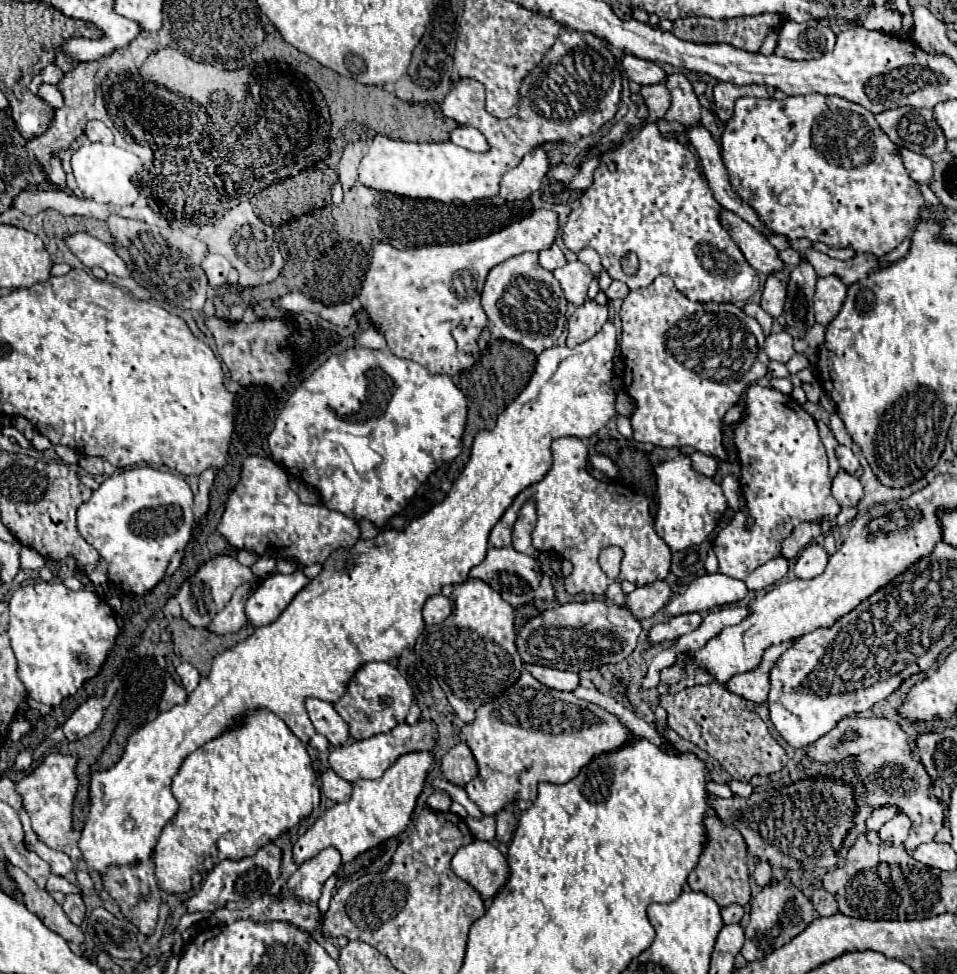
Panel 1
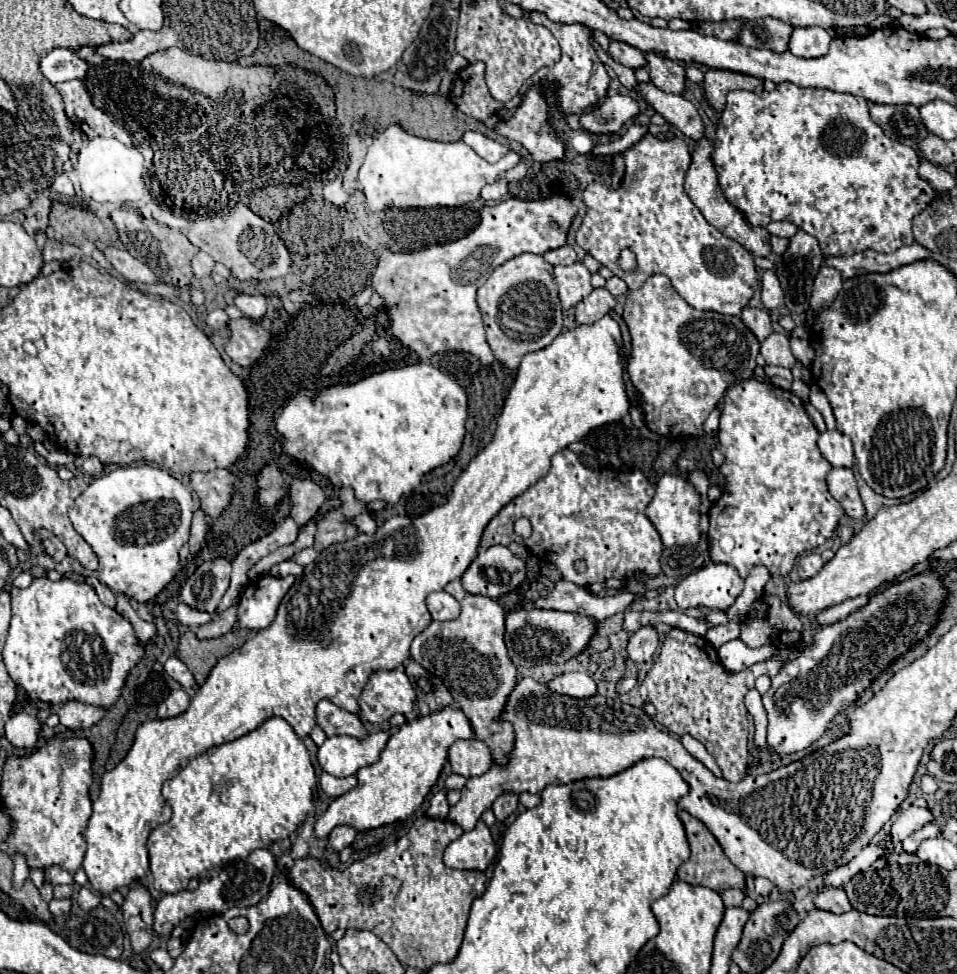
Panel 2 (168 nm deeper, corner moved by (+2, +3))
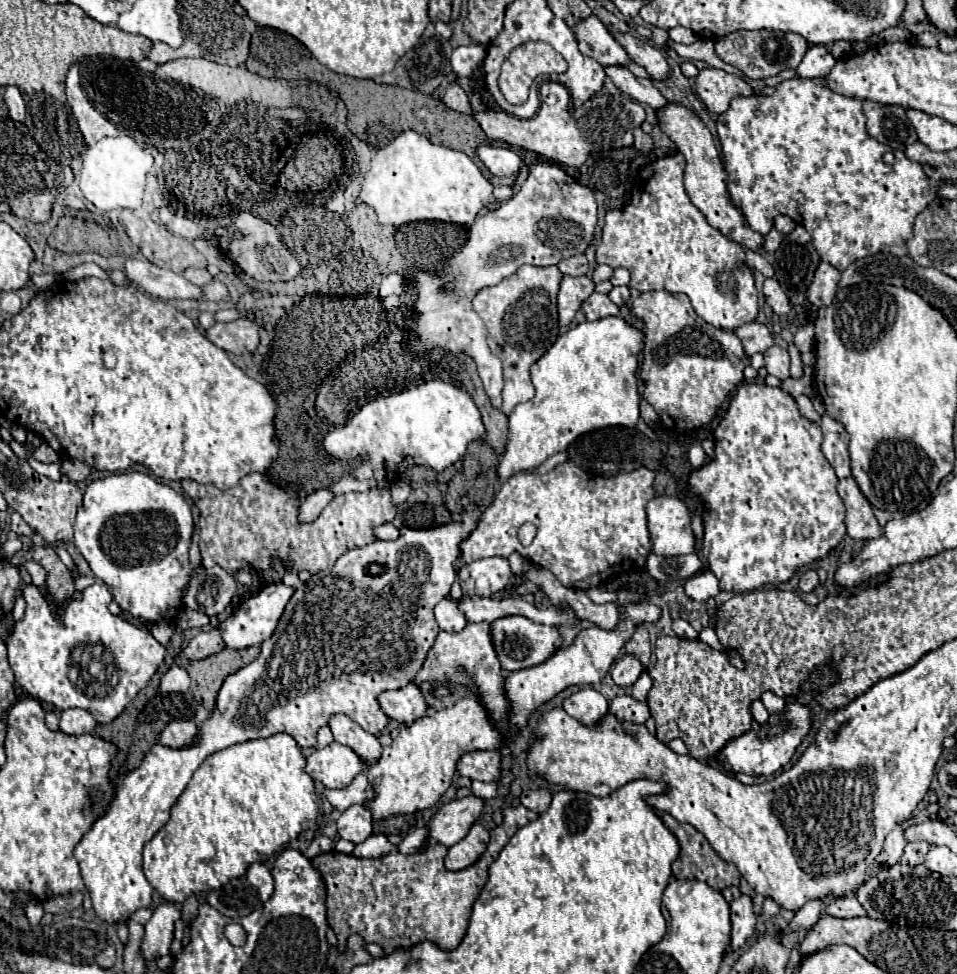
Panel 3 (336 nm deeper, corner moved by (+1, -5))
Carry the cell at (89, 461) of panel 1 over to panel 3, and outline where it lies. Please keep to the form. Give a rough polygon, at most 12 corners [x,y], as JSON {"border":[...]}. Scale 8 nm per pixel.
{"border":[[64,460],[62,472],[74,482],[90,476],[90,468],[76,460]]}

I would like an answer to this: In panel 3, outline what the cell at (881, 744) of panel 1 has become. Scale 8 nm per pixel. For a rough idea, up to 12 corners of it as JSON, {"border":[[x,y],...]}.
{"border":[[924,840],[906,844],[902,862],[922,864],[930,844]]}

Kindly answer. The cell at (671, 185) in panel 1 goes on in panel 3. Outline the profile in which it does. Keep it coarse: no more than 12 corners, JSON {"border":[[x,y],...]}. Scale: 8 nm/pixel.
{"border":[[676,152],[606,212],[598,264],[682,292],[724,330],[758,314],[744,248],[686,196]]}

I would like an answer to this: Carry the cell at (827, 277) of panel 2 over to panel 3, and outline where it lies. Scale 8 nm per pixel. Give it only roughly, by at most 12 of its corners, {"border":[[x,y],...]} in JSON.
{"border":[[822,262],[810,284],[808,302],[830,306],[840,272]]}

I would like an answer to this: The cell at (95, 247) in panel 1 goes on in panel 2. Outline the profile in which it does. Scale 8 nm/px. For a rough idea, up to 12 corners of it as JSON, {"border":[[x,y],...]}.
{"border":[[105,248],[103,254],[129,282],[157,284],[147,264],[127,250]]}

